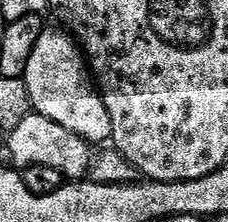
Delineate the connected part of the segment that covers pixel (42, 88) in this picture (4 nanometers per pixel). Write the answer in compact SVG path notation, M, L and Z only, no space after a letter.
M46 26L40 34L23 76L32 107L92 146L107 143L112 136L112 124L102 95L93 82L87 58L72 34L53 27Z

